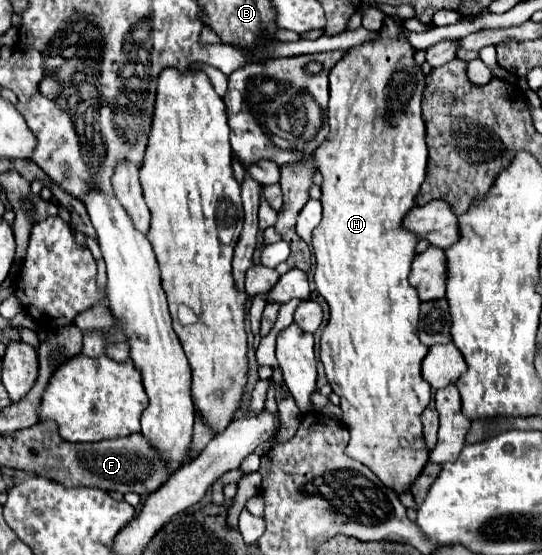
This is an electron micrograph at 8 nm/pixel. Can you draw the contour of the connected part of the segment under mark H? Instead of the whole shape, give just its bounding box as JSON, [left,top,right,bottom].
[313,17,431,493]

